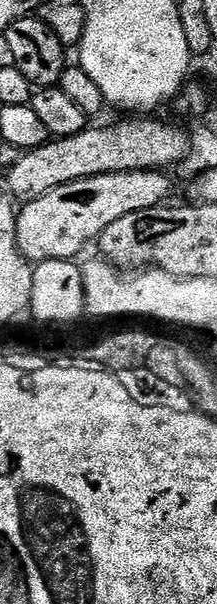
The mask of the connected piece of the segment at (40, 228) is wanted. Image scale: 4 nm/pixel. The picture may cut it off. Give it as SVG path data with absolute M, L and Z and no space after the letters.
M121 171L115 175L97 175L80 181L72 181L68 185L60 185L44 197L36 197L31 203L25 204L17 212L18 216L18 251L31 264L37 265L53 259L77 260L78 254L85 249L86 243L93 244L99 235L112 225L112 221L120 221L128 213L143 211L149 207L165 204L170 195L169 174L156 171Z

